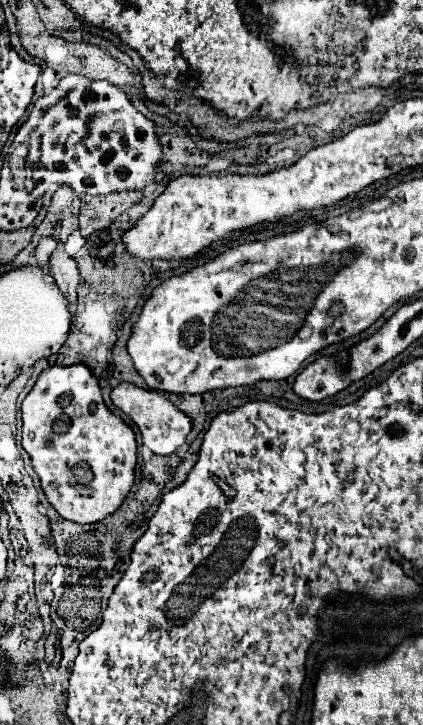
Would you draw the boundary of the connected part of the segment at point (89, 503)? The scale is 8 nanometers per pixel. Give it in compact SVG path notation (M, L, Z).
M84 364L44 370L30 394L22 400L22 422L22 448L32 458L34 472L40 476L48 502L62 518L76 524L94 524L120 508L134 484L136 436L122 418L106 408L98 380Z

